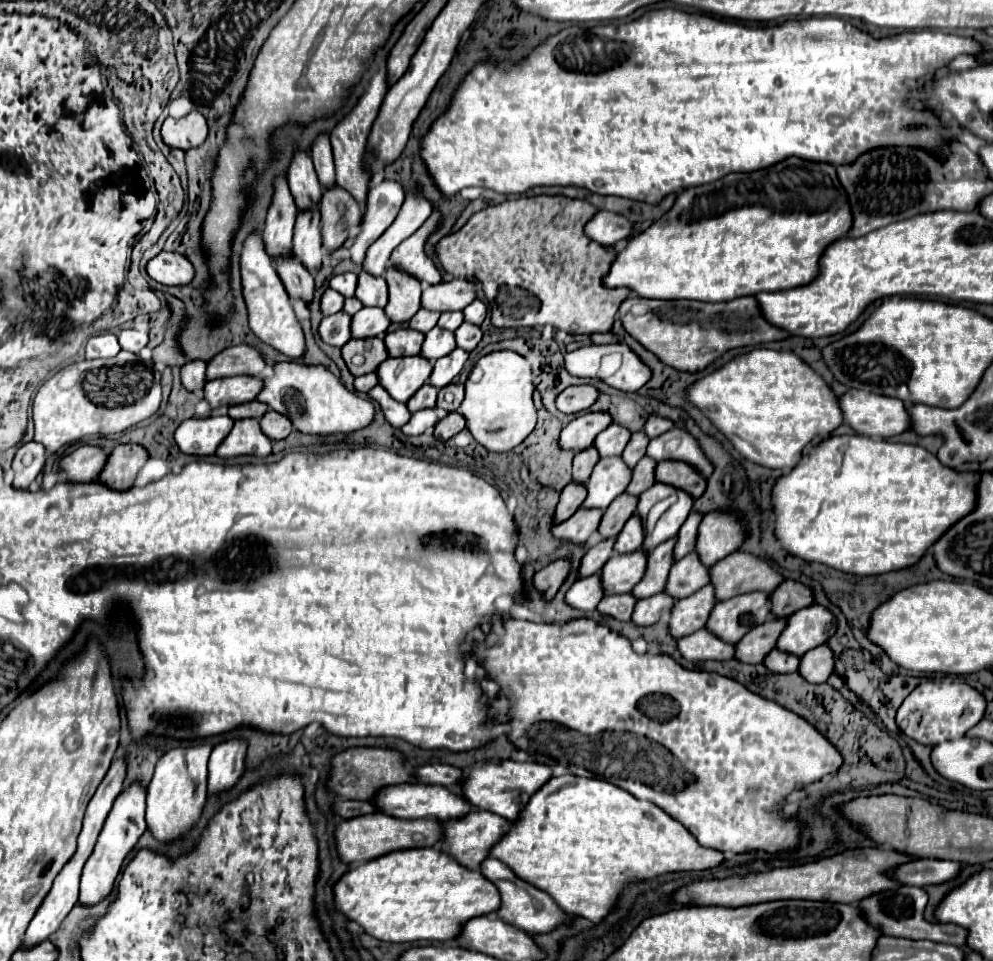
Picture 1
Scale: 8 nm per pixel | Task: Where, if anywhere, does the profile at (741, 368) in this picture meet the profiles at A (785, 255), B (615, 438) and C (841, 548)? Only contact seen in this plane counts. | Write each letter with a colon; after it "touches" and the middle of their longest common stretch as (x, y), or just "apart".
A: apart
B: apart
C: touches (807, 451)

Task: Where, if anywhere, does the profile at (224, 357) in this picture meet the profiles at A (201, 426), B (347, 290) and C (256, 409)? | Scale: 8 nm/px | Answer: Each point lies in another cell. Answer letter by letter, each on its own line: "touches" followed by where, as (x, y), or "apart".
A: apart
B: apart
C: apart

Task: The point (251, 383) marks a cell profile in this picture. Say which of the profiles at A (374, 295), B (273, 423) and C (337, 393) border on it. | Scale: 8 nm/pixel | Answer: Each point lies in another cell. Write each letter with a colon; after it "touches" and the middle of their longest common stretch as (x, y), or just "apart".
A: apart
B: apart
C: touches (260, 388)

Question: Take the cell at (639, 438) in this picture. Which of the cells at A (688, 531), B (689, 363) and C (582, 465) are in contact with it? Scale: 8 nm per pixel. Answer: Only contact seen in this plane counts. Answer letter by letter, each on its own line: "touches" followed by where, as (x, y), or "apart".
A: apart
B: apart
C: apart

